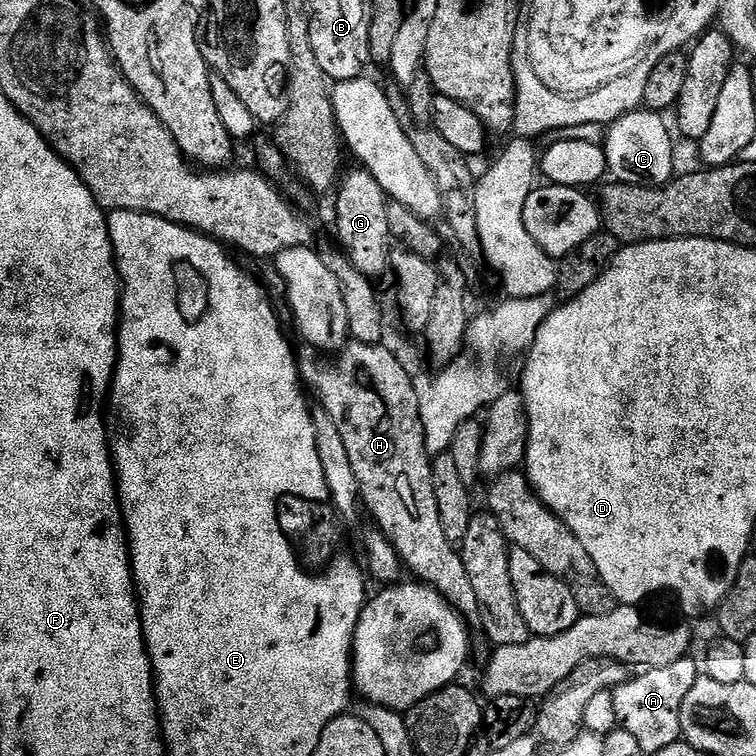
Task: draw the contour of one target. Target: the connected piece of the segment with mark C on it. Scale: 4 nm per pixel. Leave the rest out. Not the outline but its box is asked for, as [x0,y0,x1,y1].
[602,110,673,186]

